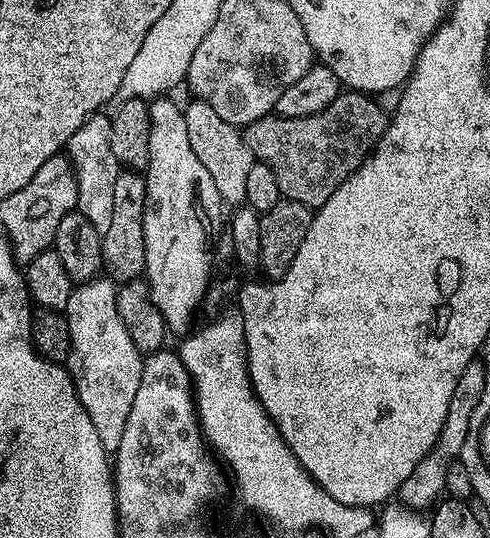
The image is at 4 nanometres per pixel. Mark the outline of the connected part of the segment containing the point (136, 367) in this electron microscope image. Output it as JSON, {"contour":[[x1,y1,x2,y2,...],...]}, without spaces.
{"contour":[[111,279,87,280,73,287,62,309,70,326,70,354,66,367,86,414,90,414,90,422,94,422,98,439,109,454,114,454,122,442,122,430,126,430,134,394,138,394,145,361,126,330,126,322,122,322,122,314,118,314,117,291,117,285]]}

